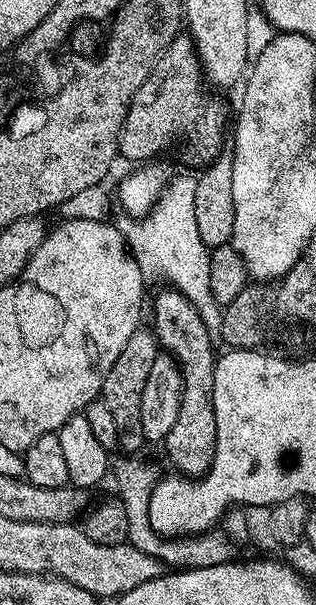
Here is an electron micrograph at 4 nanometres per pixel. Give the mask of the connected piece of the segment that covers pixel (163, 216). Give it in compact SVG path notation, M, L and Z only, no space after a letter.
M178 176L169 181L162 199L147 216L123 218L117 221L118 229L126 238L126 243L134 254L134 261L142 267L143 277L163 276L170 282L169 287L178 291L196 306L204 326L211 337L223 335L223 305L214 297L214 279L210 262L211 249L200 238L196 224L196 179L191 176Z

